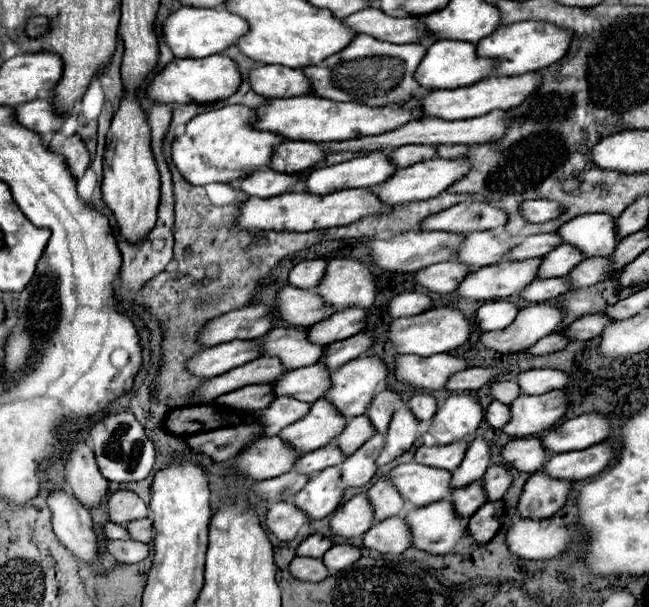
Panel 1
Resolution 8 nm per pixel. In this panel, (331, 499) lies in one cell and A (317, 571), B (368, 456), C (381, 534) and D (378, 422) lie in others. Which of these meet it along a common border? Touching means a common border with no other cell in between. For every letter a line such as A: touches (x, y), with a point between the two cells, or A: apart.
A: apart
B: touches (340, 479)
C: apart
D: apart

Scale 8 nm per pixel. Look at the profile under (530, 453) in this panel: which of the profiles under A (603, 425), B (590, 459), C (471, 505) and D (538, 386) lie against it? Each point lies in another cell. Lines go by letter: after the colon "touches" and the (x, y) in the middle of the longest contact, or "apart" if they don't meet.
A: touches (543, 446)
B: touches (544, 462)
C: apart
D: apart

